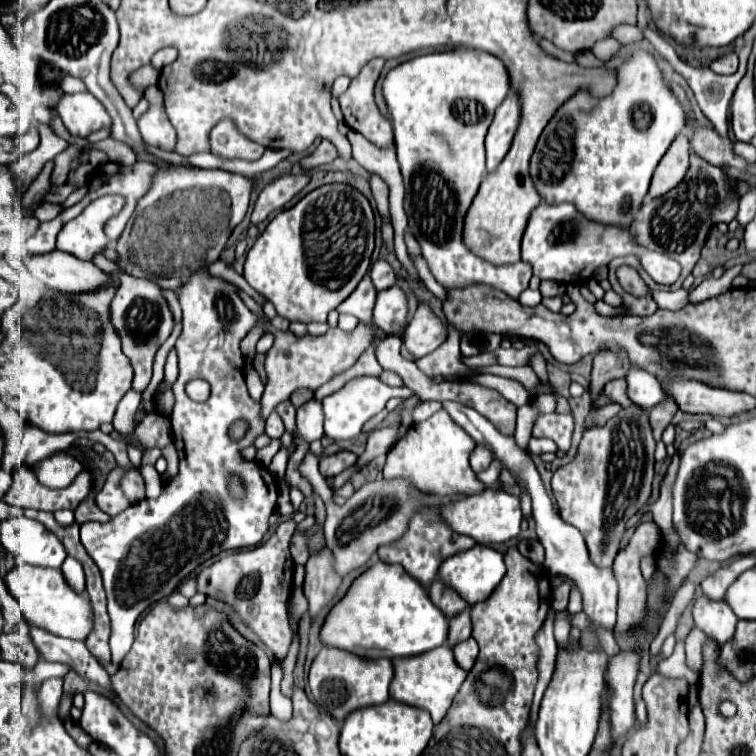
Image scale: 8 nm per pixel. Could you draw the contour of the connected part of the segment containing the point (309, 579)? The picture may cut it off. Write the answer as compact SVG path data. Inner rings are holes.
M323 546L319 552L311 554L307 560L307 574L305 574L305 596L309 600L309 614L315 616L323 606L331 604L335 598L339 586L341 586L341 576L335 572L331 560L331 552L327 552L327 546Z

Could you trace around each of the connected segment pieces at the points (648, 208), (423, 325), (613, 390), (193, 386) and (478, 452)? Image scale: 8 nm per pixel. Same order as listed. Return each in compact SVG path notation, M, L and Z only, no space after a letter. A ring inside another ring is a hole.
M691 152L687 178L671 188L671 192L659 198L645 200L641 210L637 212L635 222L631 224L631 236L635 236L637 244L645 244L645 248L649 250L671 256L683 268L681 278L671 284L671 288L679 288L683 280L691 274L693 266L699 260L701 248L705 246L711 226L723 220L731 222L735 218L735 212L739 210L739 196L737 192L731 192L727 184L731 184L731 180L727 180L727 174L721 172L721 168L707 164L701 156L695 156L695 152Z
M427 302L417 306L415 316L411 318L405 330L405 346L415 356L421 358L435 348L439 348L447 340L447 328L443 326L441 318L435 316Z
M621 378L621 380L611 380L611 382L607 382L605 388L603 388L603 392L605 392L605 396L611 398L611 402L621 404L623 408L631 406L631 400L627 398L627 384L625 384L623 378Z
M191 382L186 386L186 393L194 401L206 401L210 395L210 385L207 382Z
M477 444L475 450L469 456L469 462L471 462L471 468L475 472L481 472L481 470L485 470L493 462L493 456L487 452L487 448L483 448L481 444Z

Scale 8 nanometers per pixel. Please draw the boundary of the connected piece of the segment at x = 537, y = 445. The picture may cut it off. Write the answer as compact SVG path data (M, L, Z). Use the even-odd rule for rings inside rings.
M531 438L529 446L527 446L527 454L533 456L541 456L545 452L557 452L557 444L553 440L547 438Z

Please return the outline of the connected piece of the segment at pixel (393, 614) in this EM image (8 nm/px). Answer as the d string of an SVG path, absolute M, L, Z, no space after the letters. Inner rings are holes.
M373 564L353 580L347 594L329 610L319 640L323 646L347 650L371 658L415 656L447 642L449 622L431 602L425 588L411 578L399 564Z

